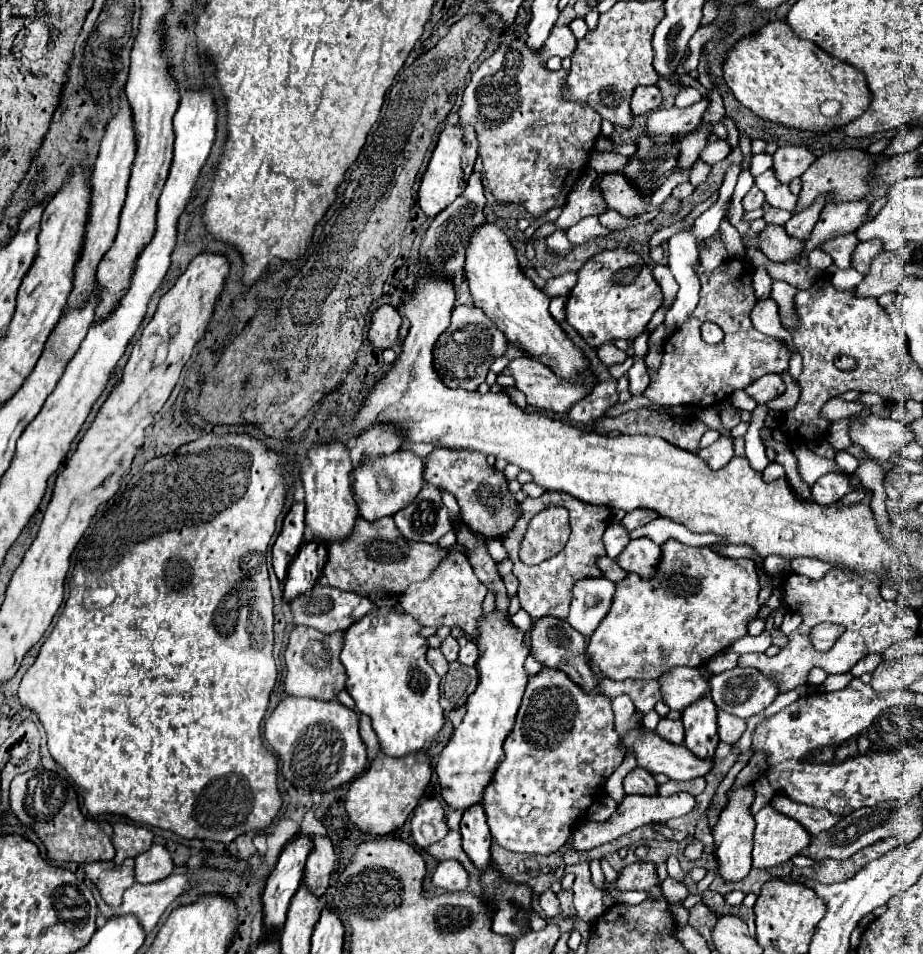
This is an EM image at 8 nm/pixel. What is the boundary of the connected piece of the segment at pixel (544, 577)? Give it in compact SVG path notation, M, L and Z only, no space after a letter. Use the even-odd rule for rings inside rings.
M548 491L544 493L542 497L538 499L524 499L520 505L520 517L516 519L514 527L500 539L508 557L512 559L514 563L514 569L512 573L518 577L520 581L520 587L518 587L518 599L520 599L520 605L530 613L530 617L534 619L540 619L544 615L554 615L554 617L560 617L560 619L566 619L568 615L568 605L570 605L570 595L572 595L572 583L578 581L578 579L584 579L584 577L600 577L602 573L598 571L596 567L596 557L600 555L606 555L604 551L604 543L602 543L602 533L604 529L608 527L608 523L612 521L610 519L610 509L608 507L594 507L590 503L582 503L580 499L576 499L571 495L564 495L564 493L558 493L558 491ZM548 505L562 505L568 509L570 513L570 527L572 527L572 533L570 533L570 539L566 543L566 547L554 555L552 559L540 563L540 565L534 565L534 567L526 567L520 563L518 559L518 547L520 547L520 541L522 541L522 535L528 527L528 521L542 509L546 509Z

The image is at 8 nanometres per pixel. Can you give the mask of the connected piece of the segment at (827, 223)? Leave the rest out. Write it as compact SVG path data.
M864 199L838 203L838 205L826 205L822 209L822 215L820 215L810 239L804 241L804 253L798 259L798 263L806 261L806 255L812 249L816 249L820 243L826 243L840 235L856 231L866 221L866 213L868 213L868 203Z

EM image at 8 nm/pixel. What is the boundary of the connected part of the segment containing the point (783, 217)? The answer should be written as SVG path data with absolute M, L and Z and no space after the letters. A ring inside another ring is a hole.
M768 203L763 206L763 209L763 219L766 224L783 226L792 217L791 213L779 208L772 207Z

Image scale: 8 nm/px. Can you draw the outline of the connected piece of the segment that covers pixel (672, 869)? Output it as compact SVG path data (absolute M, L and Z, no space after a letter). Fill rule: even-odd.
M671 856L667 862L667 872L668 874L674 878L678 882L682 882L682 879L684 878L685 874L683 870L680 867L680 863L678 859L675 856Z

